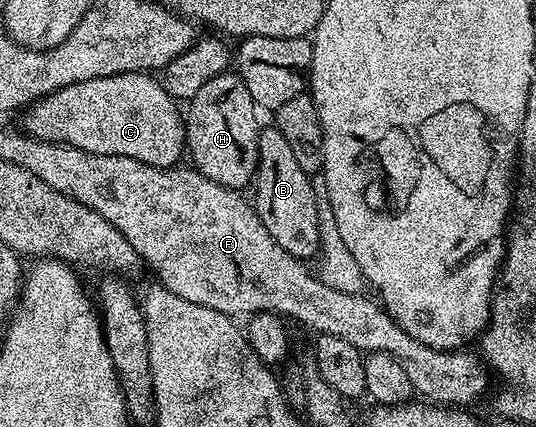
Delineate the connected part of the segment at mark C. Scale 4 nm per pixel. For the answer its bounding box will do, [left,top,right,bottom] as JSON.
[21,70,186,167]

